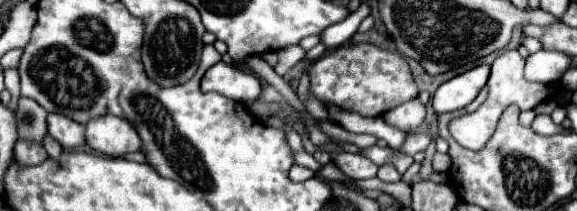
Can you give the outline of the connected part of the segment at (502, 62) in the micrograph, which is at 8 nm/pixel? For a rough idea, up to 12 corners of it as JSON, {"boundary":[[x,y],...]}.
{"boundary":[[518,50],[500,54],[486,102],[450,122],[452,138],[482,150],[502,112],[532,110],[558,86],[524,78]]}

